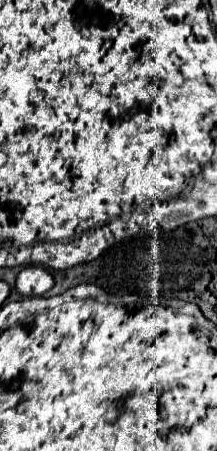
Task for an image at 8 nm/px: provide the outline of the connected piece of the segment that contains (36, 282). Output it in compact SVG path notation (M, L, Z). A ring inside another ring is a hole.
M26 266L16 276L16 292L22 296L40 296L54 286L50 272L42 266Z

